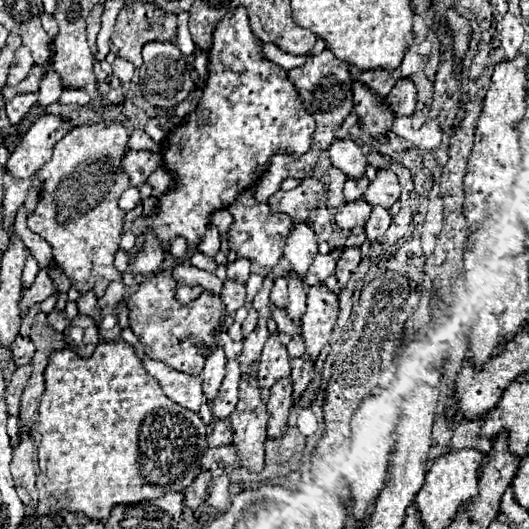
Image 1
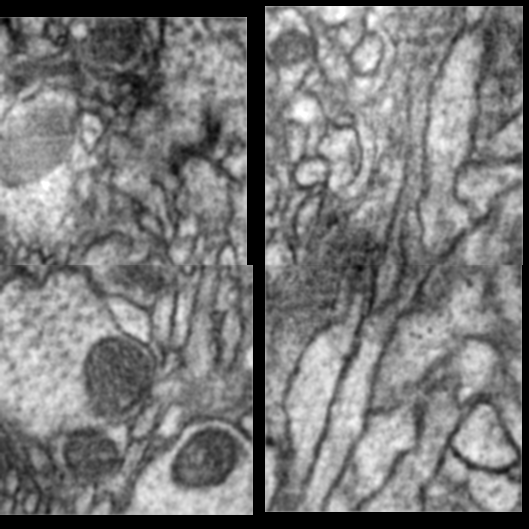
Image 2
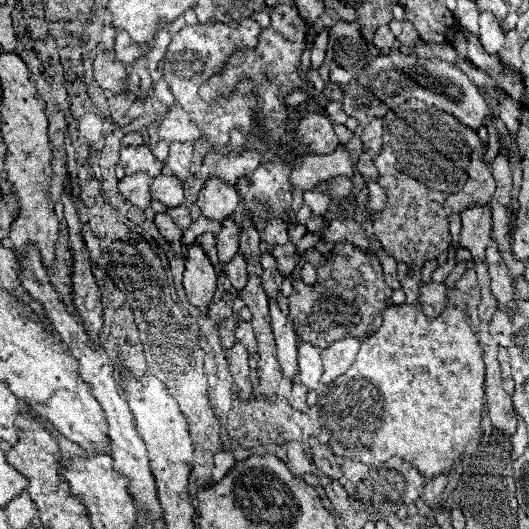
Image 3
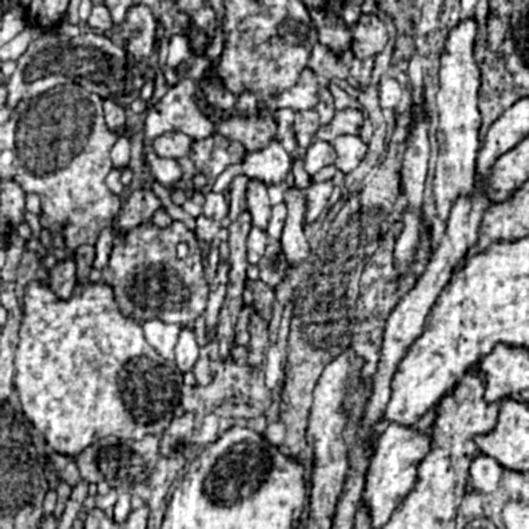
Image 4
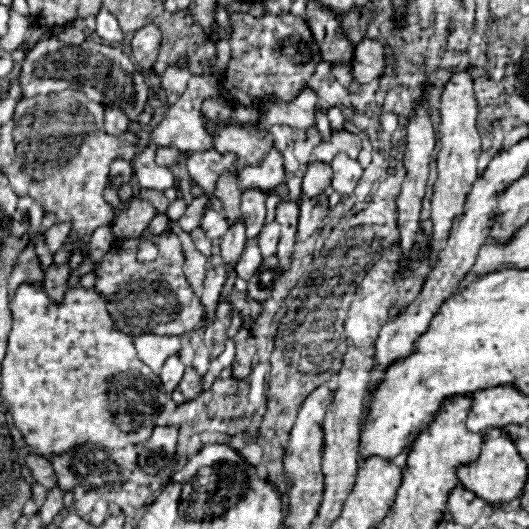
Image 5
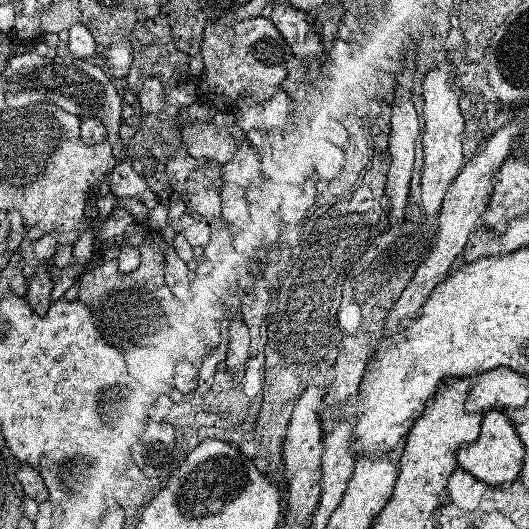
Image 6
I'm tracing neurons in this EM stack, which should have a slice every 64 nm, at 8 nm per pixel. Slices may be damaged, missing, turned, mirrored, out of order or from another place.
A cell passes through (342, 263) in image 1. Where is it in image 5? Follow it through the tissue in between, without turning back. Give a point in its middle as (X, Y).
(312, 212)

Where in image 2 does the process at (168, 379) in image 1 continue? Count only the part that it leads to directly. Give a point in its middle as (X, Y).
(133, 321)

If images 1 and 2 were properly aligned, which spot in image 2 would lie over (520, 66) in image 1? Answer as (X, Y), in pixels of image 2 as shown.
(484, 27)

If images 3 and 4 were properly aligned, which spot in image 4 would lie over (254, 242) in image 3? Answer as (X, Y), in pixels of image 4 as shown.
(236, 216)

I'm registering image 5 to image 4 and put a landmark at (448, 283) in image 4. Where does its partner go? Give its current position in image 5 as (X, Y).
(438, 313)

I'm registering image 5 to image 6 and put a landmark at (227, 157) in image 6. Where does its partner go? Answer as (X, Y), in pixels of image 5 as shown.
(250, 151)

